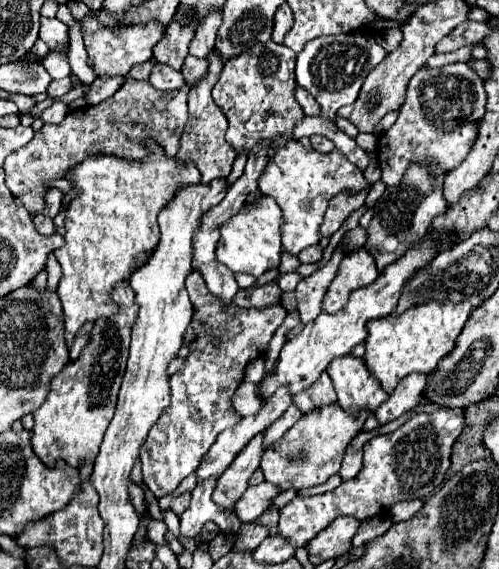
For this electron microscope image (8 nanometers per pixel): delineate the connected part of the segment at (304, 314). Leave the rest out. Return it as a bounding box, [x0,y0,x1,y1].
[295,244,345,324]

